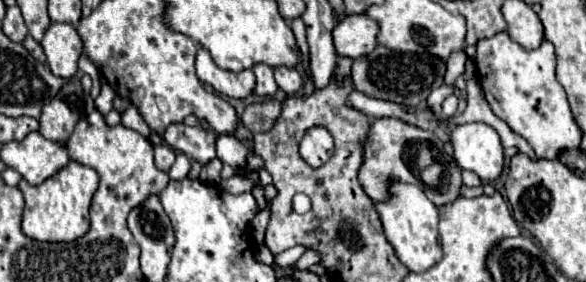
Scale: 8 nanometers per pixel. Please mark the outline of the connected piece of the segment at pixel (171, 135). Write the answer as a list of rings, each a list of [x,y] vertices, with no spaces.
[[[174,123],[166,129],[164,141],[176,149],[186,153],[190,159],[206,165],[216,157],[216,131],[206,131],[200,125],[188,127],[184,123]]]

